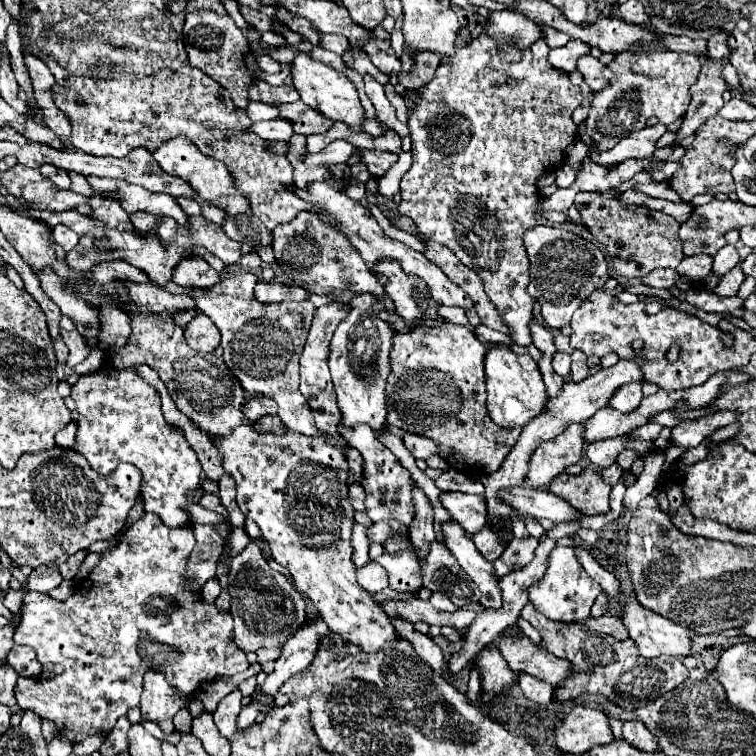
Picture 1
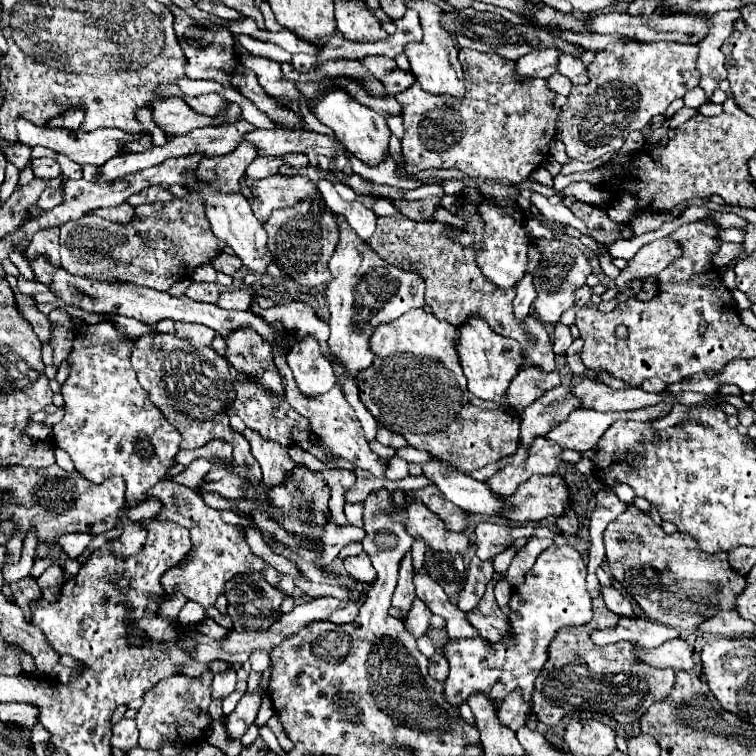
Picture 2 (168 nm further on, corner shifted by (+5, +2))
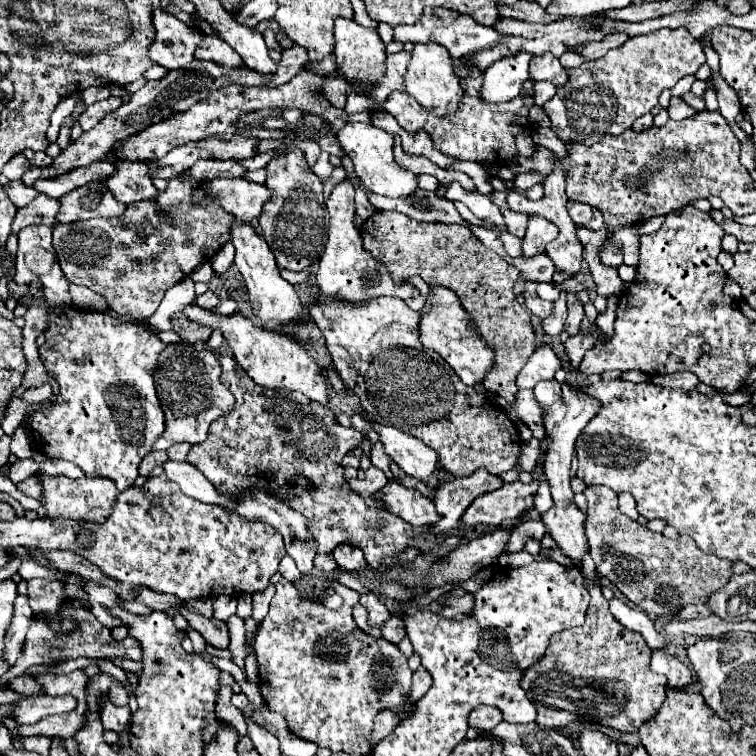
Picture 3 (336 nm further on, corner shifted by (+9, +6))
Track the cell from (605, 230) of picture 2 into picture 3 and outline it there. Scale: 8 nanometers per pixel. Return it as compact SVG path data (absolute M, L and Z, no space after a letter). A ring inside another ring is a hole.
M568 200L568 212L570 212L570 218L576 224L584 224L584 222L590 222L592 220L592 208L588 204Z

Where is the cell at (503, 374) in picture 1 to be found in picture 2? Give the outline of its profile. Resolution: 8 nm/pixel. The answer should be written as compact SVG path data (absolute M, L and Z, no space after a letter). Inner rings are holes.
M470 318L466 324L458 328L458 348L460 352L460 364L464 368L464 374L468 378L468 390L482 398L482 400L492 400L510 406L506 388L514 380L514 376L522 368L522 354L520 354L520 344L512 338L504 338L490 330L486 320L480 318Z

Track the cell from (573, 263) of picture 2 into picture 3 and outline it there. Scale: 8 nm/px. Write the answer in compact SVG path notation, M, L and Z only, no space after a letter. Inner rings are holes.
M528 282L526 284L526 292L524 292L524 304L528 306L528 310L538 316L538 318L546 318L550 316L554 304L552 302L544 302L536 296L536 282Z

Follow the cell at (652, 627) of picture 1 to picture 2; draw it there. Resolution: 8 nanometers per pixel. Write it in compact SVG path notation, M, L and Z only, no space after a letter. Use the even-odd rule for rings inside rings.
M682 638L666 640L664 644L656 646L656 648L644 648L638 642L632 642L632 644L636 650L636 658L644 660L656 668L664 668L664 666L674 668L674 670L692 670L694 668L690 646Z

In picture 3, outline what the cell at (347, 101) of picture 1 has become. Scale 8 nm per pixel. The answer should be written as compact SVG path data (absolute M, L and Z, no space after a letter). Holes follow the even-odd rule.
M350 122L344 126L344 130L338 132L338 142L354 162L354 172L368 192L382 194L388 198L404 198L404 196L412 196L418 190L416 174L396 164L392 154L392 136L386 130L376 128L372 124Z

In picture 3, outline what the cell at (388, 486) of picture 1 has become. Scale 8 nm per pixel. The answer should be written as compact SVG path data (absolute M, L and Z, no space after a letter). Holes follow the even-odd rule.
M190 304L186 306L184 314L192 320L196 320L198 324L210 326L210 328L220 328L224 338L228 340L228 346L232 348L238 364L246 370L246 374L260 386L268 386L268 388L288 388L288 390L300 390L302 394L306 394L312 400L318 400L326 406L328 400L328 388L324 378L320 376L320 368L318 364L310 358L310 354L292 338L282 336L278 332L254 326L248 318L244 318L242 314L232 314L232 316L220 316L220 314L212 314L210 310L200 310L200 306Z

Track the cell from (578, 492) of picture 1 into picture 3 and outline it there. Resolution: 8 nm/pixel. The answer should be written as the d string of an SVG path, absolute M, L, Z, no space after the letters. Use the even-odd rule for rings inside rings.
M538 482L504 484L494 492L478 496L468 506L460 522L464 526L476 526L476 524L486 524L496 528L506 526L508 522L514 522L518 516L534 508L536 490L538 490Z

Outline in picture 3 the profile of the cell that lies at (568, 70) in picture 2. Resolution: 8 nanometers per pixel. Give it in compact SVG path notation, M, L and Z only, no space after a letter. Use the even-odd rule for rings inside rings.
M538 56L530 60L530 78L532 80L546 80L554 86L564 86L568 82L568 74L554 56Z

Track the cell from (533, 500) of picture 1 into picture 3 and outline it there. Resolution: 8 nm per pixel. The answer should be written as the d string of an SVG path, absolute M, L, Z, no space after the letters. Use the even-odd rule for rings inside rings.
M364 412L364 418L372 424L374 432L380 436L380 442L384 444L384 452L406 474L410 474L414 478L422 478L430 486L438 486L436 476L434 476L436 470L440 470L438 456L434 456L432 450L424 442L420 442L420 440L416 440L416 438L408 436L406 432L400 432L400 430L396 430L392 426L384 426L380 422L370 420L366 416L366 412Z

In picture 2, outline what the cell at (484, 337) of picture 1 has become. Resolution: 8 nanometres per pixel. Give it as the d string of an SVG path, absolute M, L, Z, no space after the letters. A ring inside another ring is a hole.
M528 366L516 376L516 380L512 380L508 396L512 396L512 404L524 408L524 404L536 400L540 394L552 390L556 384L560 384L558 372L544 372L538 366Z

